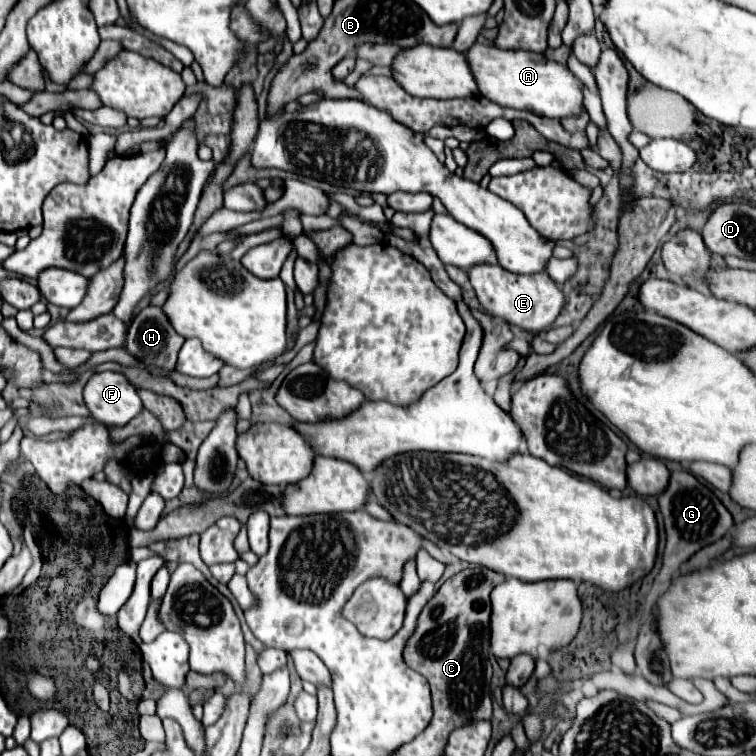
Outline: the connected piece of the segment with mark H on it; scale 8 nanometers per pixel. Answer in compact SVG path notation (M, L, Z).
M146 306L138 312L126 336L126 350L134 358L168 370L174 368L182 344L184 338L174 330L160 306Z

